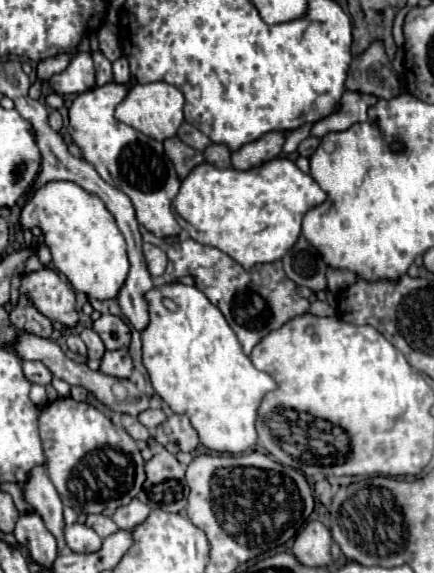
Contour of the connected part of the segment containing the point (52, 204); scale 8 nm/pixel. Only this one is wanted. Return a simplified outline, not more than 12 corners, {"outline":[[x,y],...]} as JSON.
{"outline":[[70,181],[42,185],[20,225],[92,299],[130,271],[114,215]]}

